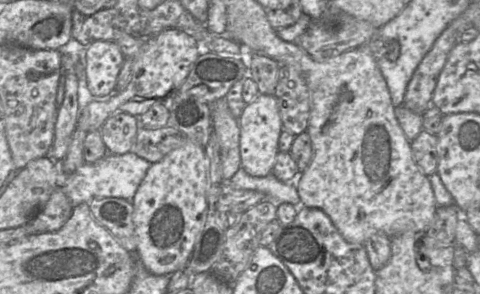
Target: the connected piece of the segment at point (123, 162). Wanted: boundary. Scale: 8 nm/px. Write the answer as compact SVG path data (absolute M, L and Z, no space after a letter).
M130 151L125 154L107 153L95 163L84 163L74 173L61 174L61 187L74 207L94 198L116 197L132 203L135 193L152 163Z

